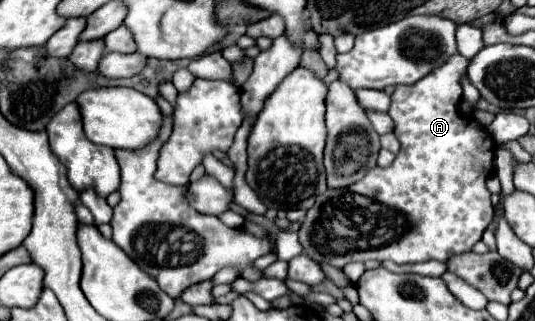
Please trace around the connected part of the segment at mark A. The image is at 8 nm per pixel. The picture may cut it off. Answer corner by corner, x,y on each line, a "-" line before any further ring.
453,54
445,64
429,72
413,86
397,86
391,98
389,116
395,122
395,136
401,142
401,152
387,168
367,172
367,176
347,188
327,190
319,194
313,208
301,222
299,242
303,252
317,264
343,268
349,262
393,260
397,264
413,264
439,260
469,252
493,220
491,194
485,188
487,176
493,172
493,140
475,120
467,120
457,112
457,102
463,96
461,76
467,72
467,58

